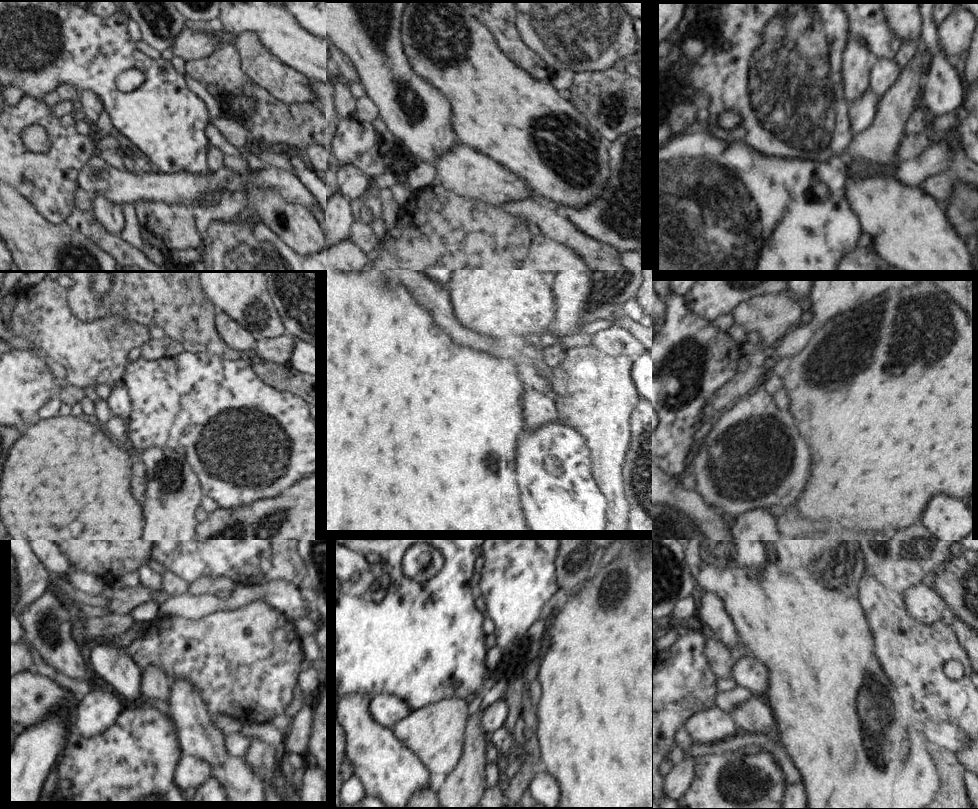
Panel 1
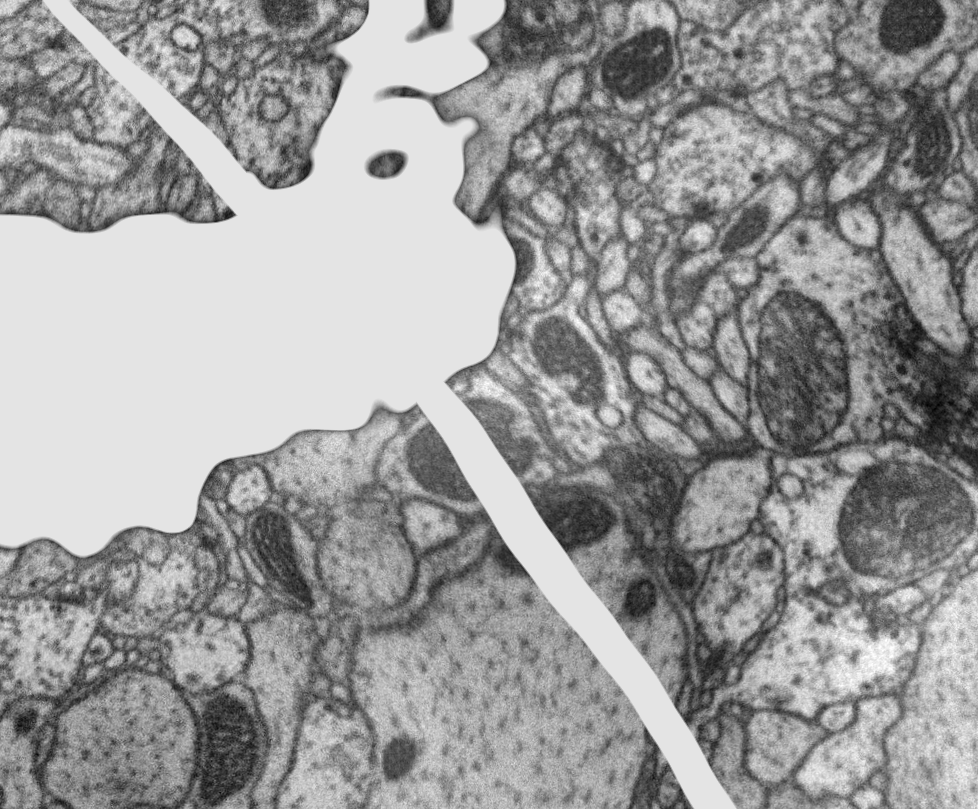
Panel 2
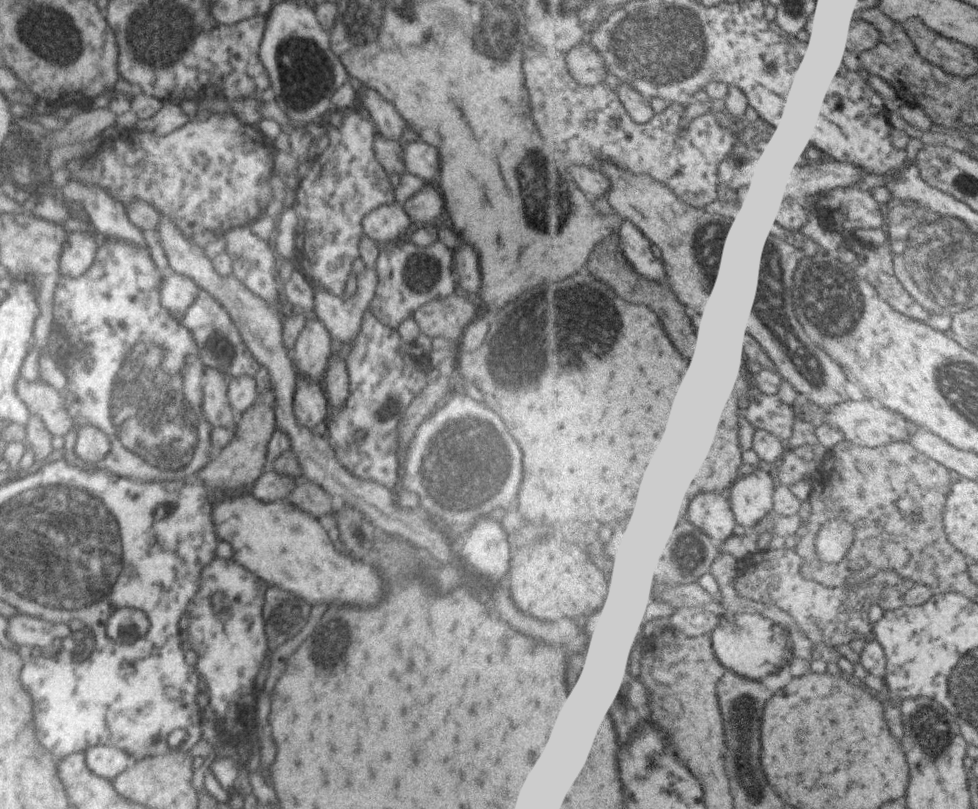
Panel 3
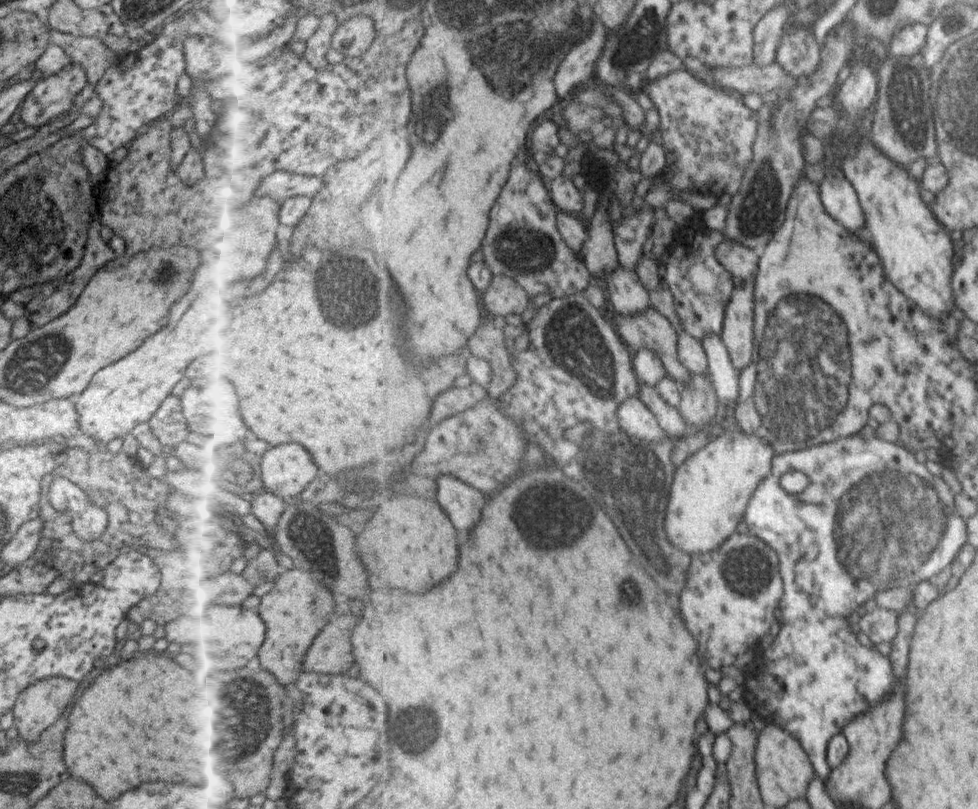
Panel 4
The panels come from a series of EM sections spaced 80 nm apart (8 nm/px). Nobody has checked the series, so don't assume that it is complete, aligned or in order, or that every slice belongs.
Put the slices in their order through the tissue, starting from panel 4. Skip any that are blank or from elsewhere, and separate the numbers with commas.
4, 2, 1, 3

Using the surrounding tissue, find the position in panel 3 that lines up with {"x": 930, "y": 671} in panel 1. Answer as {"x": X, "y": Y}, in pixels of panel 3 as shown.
{"x": 586, "y": 125}

